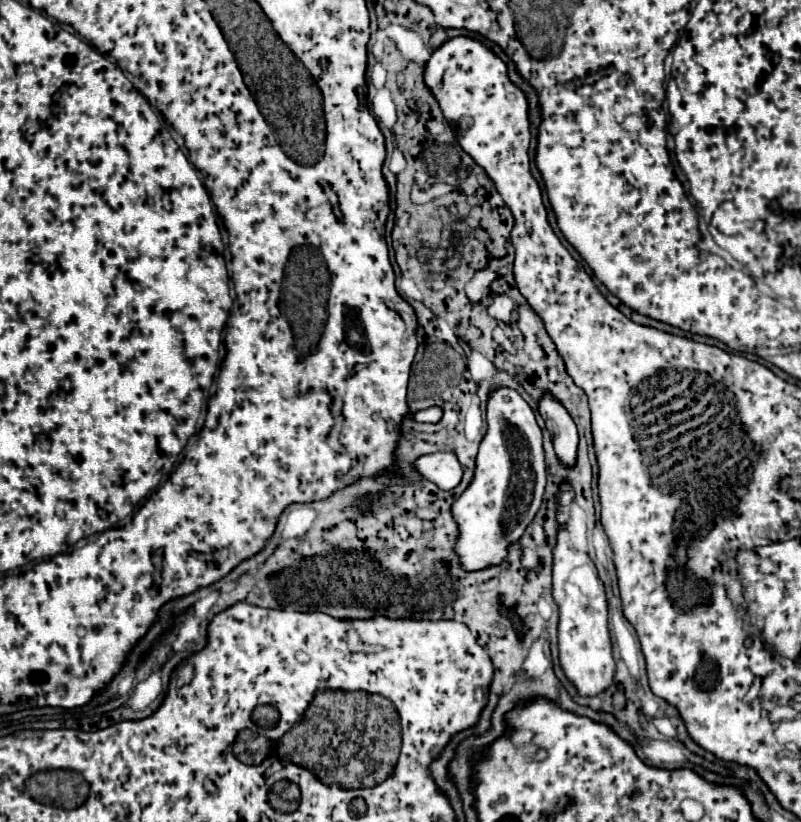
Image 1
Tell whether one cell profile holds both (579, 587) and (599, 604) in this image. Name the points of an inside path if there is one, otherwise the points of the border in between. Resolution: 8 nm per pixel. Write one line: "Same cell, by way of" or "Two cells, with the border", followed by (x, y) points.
Same cell, by way of (591, 596)

